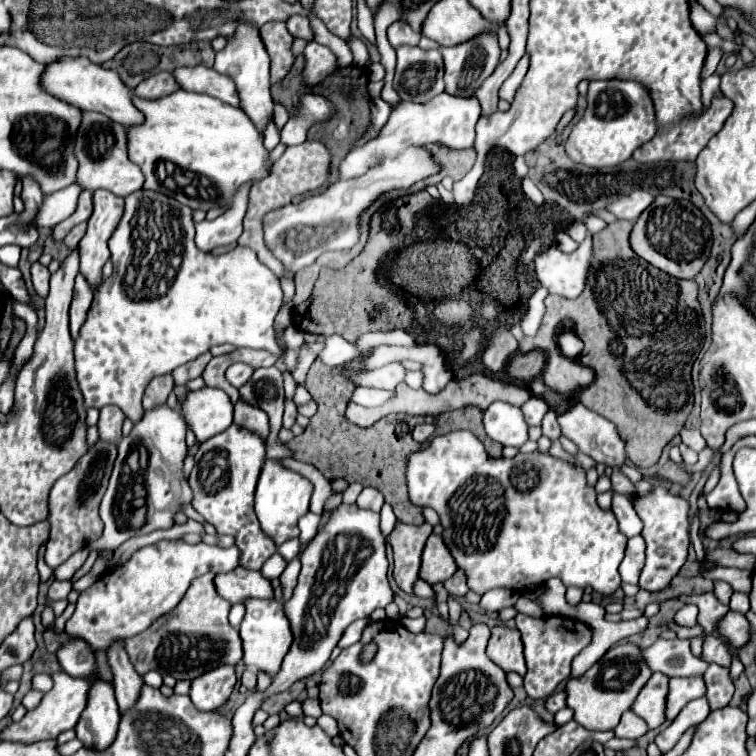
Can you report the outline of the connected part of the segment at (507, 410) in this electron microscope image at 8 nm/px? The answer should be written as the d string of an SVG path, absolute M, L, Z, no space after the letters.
M493 402L483 416L485 432L491 440L503 446L521 448L529 440L529 426L521 408L507 402Z

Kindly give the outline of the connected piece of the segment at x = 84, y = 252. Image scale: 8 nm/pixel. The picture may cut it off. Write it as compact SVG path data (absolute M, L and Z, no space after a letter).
M107 190L93 192L93 214L89 218L87 234L79 240L81 274L93 288L101 284L101 268L109 260L107 240L123 216L123 198Z

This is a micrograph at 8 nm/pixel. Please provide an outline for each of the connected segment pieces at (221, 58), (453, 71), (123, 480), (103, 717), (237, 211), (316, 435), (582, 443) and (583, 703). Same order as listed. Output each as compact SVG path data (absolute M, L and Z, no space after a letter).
M237 26L237 34L227 40L227 46L217 52L215 56L215 66L219 74L229 76L239 90L241 98L241 108L245 114L253 120L253 124L263 132L267 122L273 116L273 98L269 92L269 54L265 50L265 44L261 42L259 28L257 26Z
M481 34L465 44L441 48L445 60L445 92L469 98L485 78L499 66L499 44L495 34Z
M167 404L149 410L143 414L141 422L137 422L129 436L121 438L119 442L119 456L115 460L115 468L109 480L109 488L101 500L99 516L105 524L103 536L93 542L93 548L119 548L123 542L135 536L145 536L155 530L165 530L175 524L175 514L183 512L185 504L191 504L193 490L187 482L187 476L183 472L183 460L187 456L187 444L185 444L185 420L179 412L171 410Z
M95 682L89 692L87 708L83 710L75 732L85 748L107 750L117 736L121 714L115 702L113 686L107 682Z
M252 182L243 184L233 200L233 206L217 216L213 222L199 222L197 234L195 234L195 244L203 252L211 252L215 246L229 246L235 244L237 238L241 236L241 220L247 210L247 194L252 186Z
M361 352L351 362L343 364L343 366L335 366L335 368L325 366L321 360L313 362L305 388L309 390L313 400L319 404L319 410L311 418L311 424L305 428L305 432L301 436L293 438L287 446L293 450L295 460L313 464L331 482L337 478L343 478L349 484L359 482L363 486L377 488L385 496L385 500L393 506L393 512L401 522L425 524L423 508L413 506L409 502L409 492L405 486L405 462L409 460L409 454L426 448L428 444L417 444L409 432L403 432L405 418L397 416L397 414L393 414L393 416L399 420L399 424L395 420L382 418L369 428L359 428L355 424L349 424L349 420L345 418L345 406L351 400L355 384L349 382L349 378L343 372L345 370L357 370L357 372L365 370L363 360L367 354L369 352Z
M575 404L557 420L561 424L563 436L573 440L579 450L591 456L597 464L617 468L625 462L625 440L621 434L617 434L617 426L597 412L585 408L583 404Z
M619 642L603 656L601 662L593 664L583 676L567 680L565 694L567 706L573 710L573 720L577 720L587 730L613 730L621 714L631 708L649 676L651 670L645 666L641 650L631 642Z

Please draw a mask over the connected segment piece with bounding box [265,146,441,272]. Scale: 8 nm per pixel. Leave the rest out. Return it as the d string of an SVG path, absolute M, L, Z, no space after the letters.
M407 146L407 150L393 158L381 160L369 168L365 176L339 180L321 194L305 196L297 204L287 204L265 216L265 244L287 266L287 270L301 270L313 264L327 250L349 250L361 236L361 214L383 194L391 190L409 190L413 184L441 172L437 156L427 146Z

